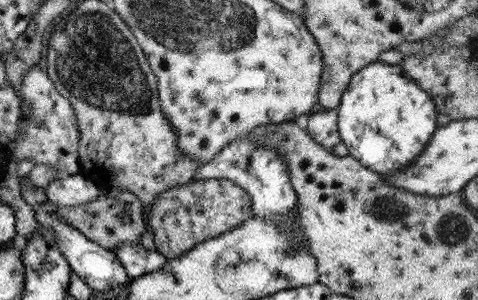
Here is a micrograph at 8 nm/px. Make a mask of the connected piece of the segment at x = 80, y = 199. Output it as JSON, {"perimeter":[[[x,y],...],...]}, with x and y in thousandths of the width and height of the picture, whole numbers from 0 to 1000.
{"perimeter":[[[169,573],[136,590],[117,587],[92,623],[96,667],[126,687],[155,687],[184,673],[209,637],[213,630],[199,607],[176,590]]]}

